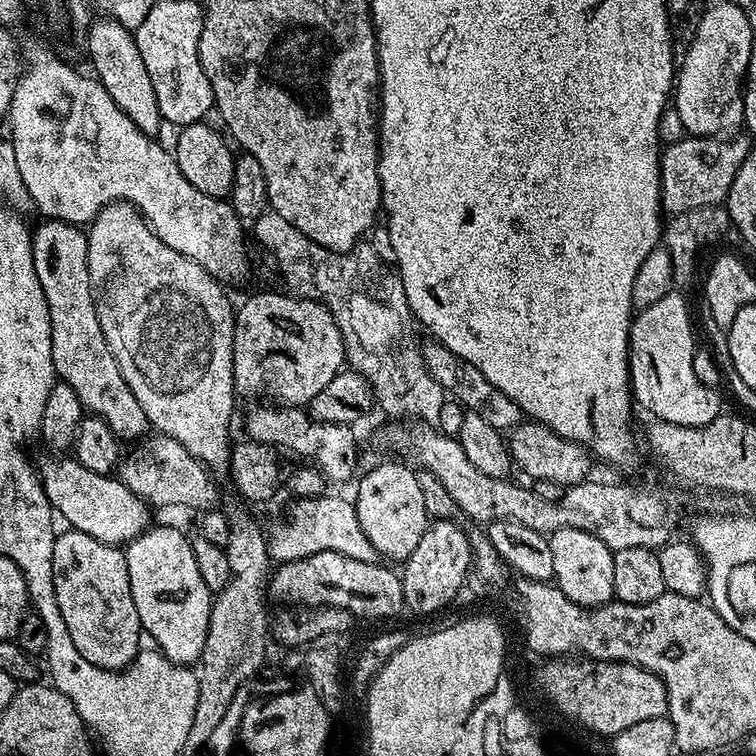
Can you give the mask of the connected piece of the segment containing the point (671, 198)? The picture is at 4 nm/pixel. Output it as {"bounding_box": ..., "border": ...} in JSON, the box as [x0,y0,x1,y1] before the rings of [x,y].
{"bounding_box":[660,135,750,214],"border":[[[685,135],[684,139],[667,145],[660,157],[660,203],[663,211],[668,214],[685,212],[686,210],[698,210],[702,206],[723,205],[728,199],[728,191],[742,166],[742,162],[748,157],[750,147],[749,137],[733,135],[731,138],[705,138],[702,136]]]}

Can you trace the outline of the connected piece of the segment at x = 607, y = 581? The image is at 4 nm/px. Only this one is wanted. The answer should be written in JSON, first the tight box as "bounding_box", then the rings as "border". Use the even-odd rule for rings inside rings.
{"bounding_box":[548,528,614,608],"border":[[[563,528],[554,530],[548,536],[550,555],[554,558],[554,574],[552,580],[557,588],[583,608],[597,608],[614,600],[614,558],[613,551],[594,534],[586,534],[586,530]]]}

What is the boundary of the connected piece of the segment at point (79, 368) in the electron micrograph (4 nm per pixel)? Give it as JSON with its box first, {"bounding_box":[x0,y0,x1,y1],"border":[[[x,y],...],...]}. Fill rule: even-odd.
{"bounding_box":[31,218,150,441],"border":[[[44,218],[39,222],[41,224],[37,228],[31,229],[32,258],[34,260],[34,274],[38,276],[38,282],[42,286],[42,294],[46,294],[46,306],[50,310],[52,361],[56,375],[63,383],[72,387],[74,394],[78,394],[78,402],[84,407],[85,413],[99,416],[121,441],[139,441],[149,431],[150,425],[146,414],[142,412],[141,406],[134,398],[134,394],[123,381],[122,374],[118,370],[118,362],[114,362],[114,354],[110,354],[110,346],[106,346],[106,338],[102,334],[102,326],[98,322],[92,287],[90,286],[87,231],[83,227],[67,224],[61,220]]]}

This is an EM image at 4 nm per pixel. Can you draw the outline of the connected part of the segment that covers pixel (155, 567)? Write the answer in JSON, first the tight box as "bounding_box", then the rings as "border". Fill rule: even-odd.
{"bounding_box":[123,524,214,666],"border":[[[168,524],[156,527],[149,526],[123,549],[126,570],[130,570],[130,594],[138,610],[140,627],[152,635],[156,643],[153,645],[172,663],[192,666],[203,654],[214,592],[202,582],[192,540]]]}

